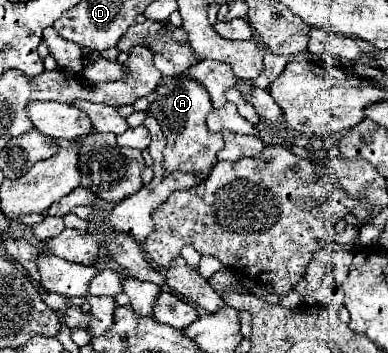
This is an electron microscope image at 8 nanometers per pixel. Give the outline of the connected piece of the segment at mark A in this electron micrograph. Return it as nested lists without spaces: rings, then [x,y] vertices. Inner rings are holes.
[[[179,75],[179,77],[163,77],[161,83],[155,87],[155,91],[149,95],[149,101],[151,113],[161,125],[163,135],[167,139],[167,145],[163,149],[163,171],[167,175],[175,171],[191,173],[197,179],[197,183],[203,183],[211,167],[217,163],[217,153],[223,147],[221,133],[211,133],[205,125],[205,117],[213,111],[209,95],[199,83]]]

